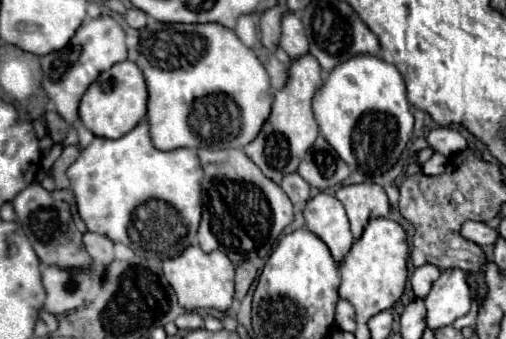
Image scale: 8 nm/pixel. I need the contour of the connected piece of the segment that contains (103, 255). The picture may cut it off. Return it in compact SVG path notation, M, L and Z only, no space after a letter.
M86 232L84 234L84 246L86 246L86 252L90 254L90 258L98 264L108 266L114 260L114 242L100 236L100 234Z

